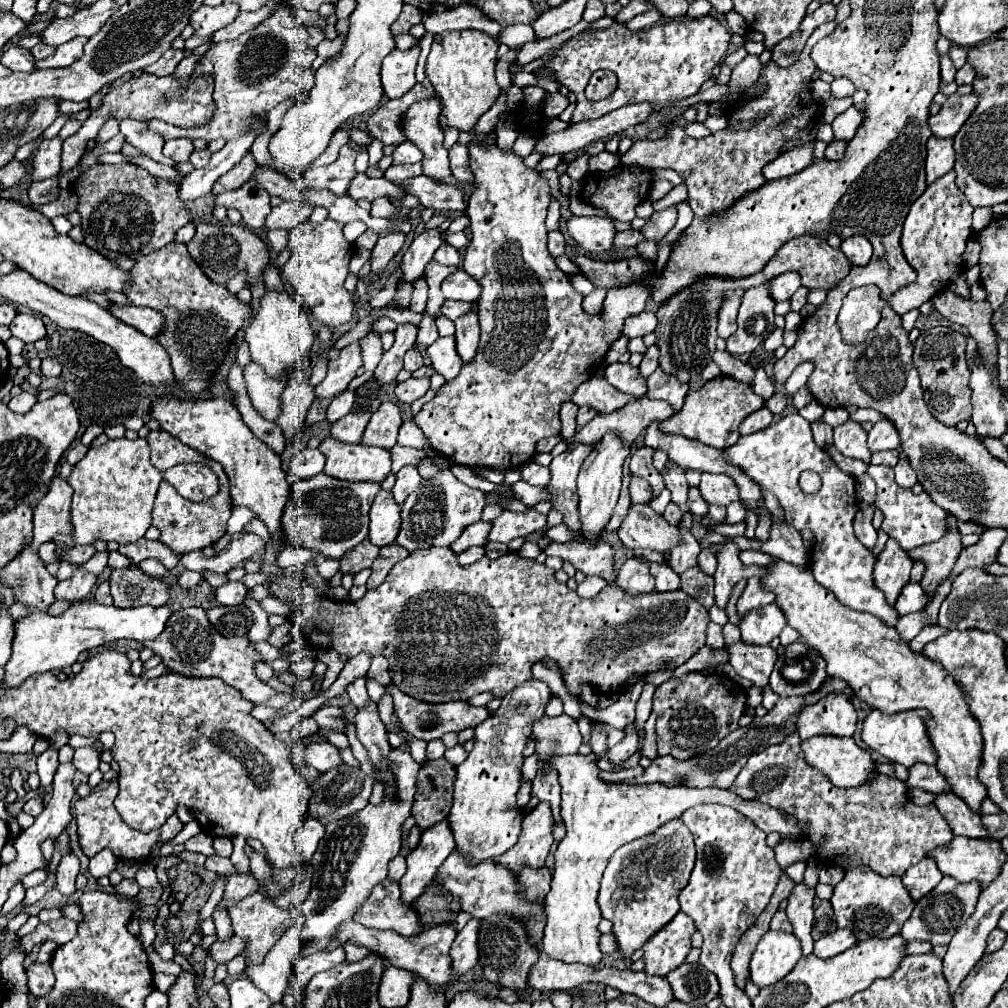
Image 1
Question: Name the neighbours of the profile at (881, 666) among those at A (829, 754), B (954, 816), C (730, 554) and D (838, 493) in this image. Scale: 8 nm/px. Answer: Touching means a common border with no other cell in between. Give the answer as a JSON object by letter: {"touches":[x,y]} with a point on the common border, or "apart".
{"A":"apart","B":{"touches":[965,803]},"C":{"touches":[764,574]},"D":{"touches":[844,604]}}

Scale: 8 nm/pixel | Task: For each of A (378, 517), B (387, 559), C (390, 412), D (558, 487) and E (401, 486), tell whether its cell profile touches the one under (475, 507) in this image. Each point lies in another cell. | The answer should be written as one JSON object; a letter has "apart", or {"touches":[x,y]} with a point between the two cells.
{"A":{"touches":[400,524]},"B":{"touches":[403,546]},"C":"apart","D":"apart","E":{"touches":[411,492]}}

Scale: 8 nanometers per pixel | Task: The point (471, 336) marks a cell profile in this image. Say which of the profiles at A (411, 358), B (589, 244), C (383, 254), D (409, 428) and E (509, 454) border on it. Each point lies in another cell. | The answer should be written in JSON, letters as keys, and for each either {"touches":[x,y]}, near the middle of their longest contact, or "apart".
{"A":"apart","B":"apart","C":"apart","D":"apart","E":{"touches":[478,338]}}

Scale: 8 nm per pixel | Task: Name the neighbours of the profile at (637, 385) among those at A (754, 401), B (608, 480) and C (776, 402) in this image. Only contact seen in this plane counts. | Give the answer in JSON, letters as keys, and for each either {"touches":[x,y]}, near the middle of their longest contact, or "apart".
{"A":"apart","B":"apart","C":"apart"}

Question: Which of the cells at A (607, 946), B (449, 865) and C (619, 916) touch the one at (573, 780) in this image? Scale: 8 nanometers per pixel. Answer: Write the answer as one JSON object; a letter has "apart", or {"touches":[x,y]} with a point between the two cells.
{"A":{"touches":[599,945]},"B":{"touches":[544,924]},"C":{"touches":[616,850]}}

